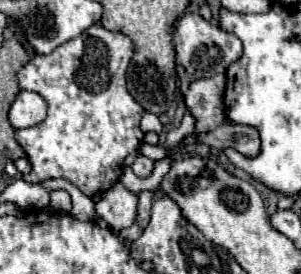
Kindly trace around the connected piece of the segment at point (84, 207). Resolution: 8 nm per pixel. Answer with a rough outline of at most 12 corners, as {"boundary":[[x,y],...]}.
{"boundary":[[50,179],[46,189],[62,187],[72,195],[72,215],[92,221],[92,199],[64,179]]}

